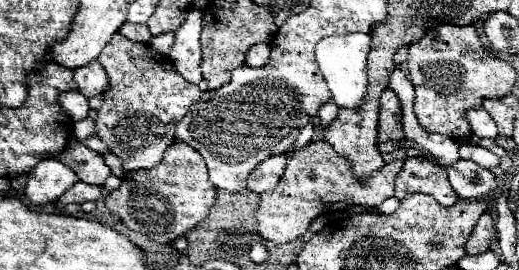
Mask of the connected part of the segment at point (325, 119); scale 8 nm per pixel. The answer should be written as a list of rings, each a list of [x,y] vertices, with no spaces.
[[[330,99],[330,103],[326,103],[320,111],[318,111],[318,117],[320,117],[320,129],[326,131],[326,127],[330,127],[330,123],[336,119],[336,113],[338,113],[338,107],[334,105],[334,101]]]

